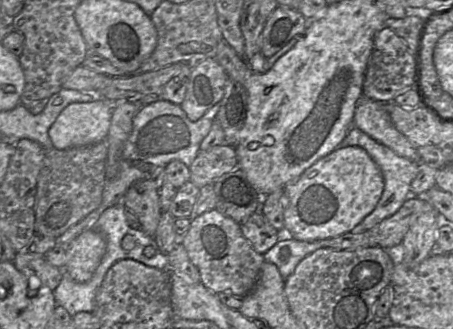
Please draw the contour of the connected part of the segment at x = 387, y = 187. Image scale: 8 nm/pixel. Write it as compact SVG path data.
M352 126L348 130L339 147L347 146L359 146L363 148L380 168L384 180L383 192L375 208L352 230L353 233L362 233L370 230L400 209L405 200L411 195L411 182L418 172L418 164L396 154L392 149L375 141L355 126Z

